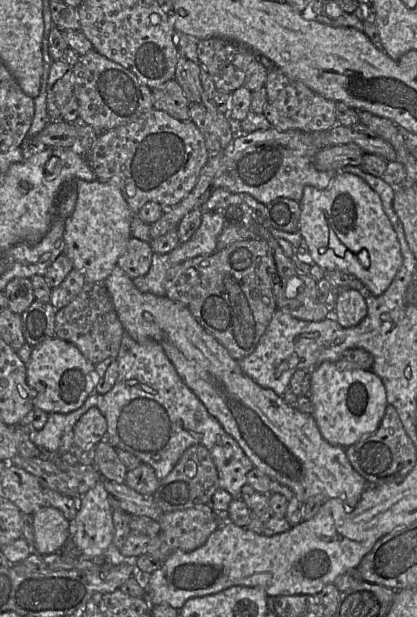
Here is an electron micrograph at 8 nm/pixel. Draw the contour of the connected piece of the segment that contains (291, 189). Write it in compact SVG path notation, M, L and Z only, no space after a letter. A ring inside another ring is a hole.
M272 127L236 135L227 148L211 154L192 191L177 205L164 208L162 217L151 224L151 240L177 230L182 218L190 211L200 208L217 188L248 194L265 206L278 198L288 198L300 203L306 186L326 189L335 172L319 171L315 168L313 160L321 148L314 144L314 137L312 133L280 131Z

